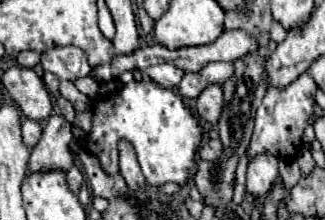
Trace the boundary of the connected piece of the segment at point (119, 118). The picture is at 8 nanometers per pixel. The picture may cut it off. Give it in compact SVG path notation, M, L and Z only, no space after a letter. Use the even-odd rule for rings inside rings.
M133 80L118 88L112 96L98 98L92 106L92 116L94 122L92 130L84 138L84 148L100 160L102 168L110 176L118 174L120 138L128 140L134 146L138 164L150 186L162 186L166 182L184 186L194 174L194 154L200 146L202 128L174 90L160 88L150 80Z

